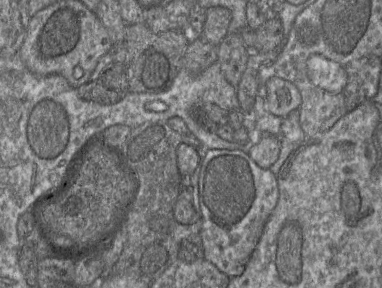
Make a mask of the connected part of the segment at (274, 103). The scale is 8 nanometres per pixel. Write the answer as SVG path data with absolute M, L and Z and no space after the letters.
M274 77L266 83L267 108L275 116L285 118L300 108L302 98L297 87L288 80Z

